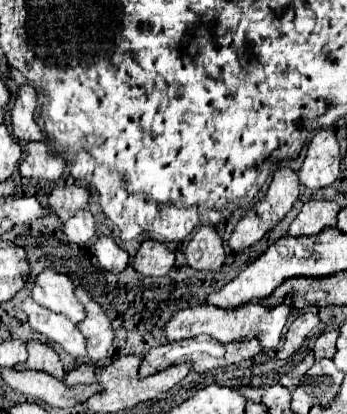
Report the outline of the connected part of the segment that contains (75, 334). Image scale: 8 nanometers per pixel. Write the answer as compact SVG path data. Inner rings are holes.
M26 298L24 312L28 314L30 328L46 336L50 342L60 344L64 352L74 358L86 358L86 340L76 324L72 324L64 314L44 310L32 298Z

